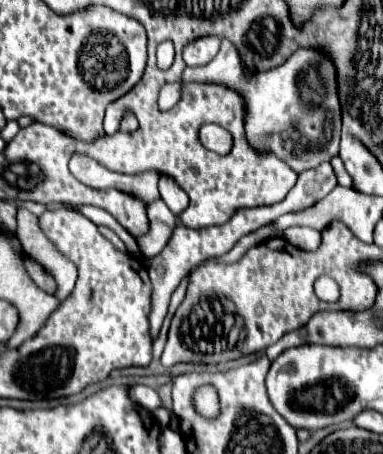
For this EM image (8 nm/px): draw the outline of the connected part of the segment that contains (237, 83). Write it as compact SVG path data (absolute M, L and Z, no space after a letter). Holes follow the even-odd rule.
M225 39L213 61L209 61L203 67L185 67L183 81L221 85L241 95L245 103L245 137L251 149L259 153L271 151L275 157L285 161L295 173L315 169L321 163L331 161L339 153L341 111L339 111L337 87L335 87L335 67L331 67L331 61L319 51L299 49L283 65L267 73L253 73L247 79L247 73L243 73L239 53ZM309 67L315 67L319 77L325 77L325 85L327 85L325 107L303 107L303 101L299 99L297 77Z

